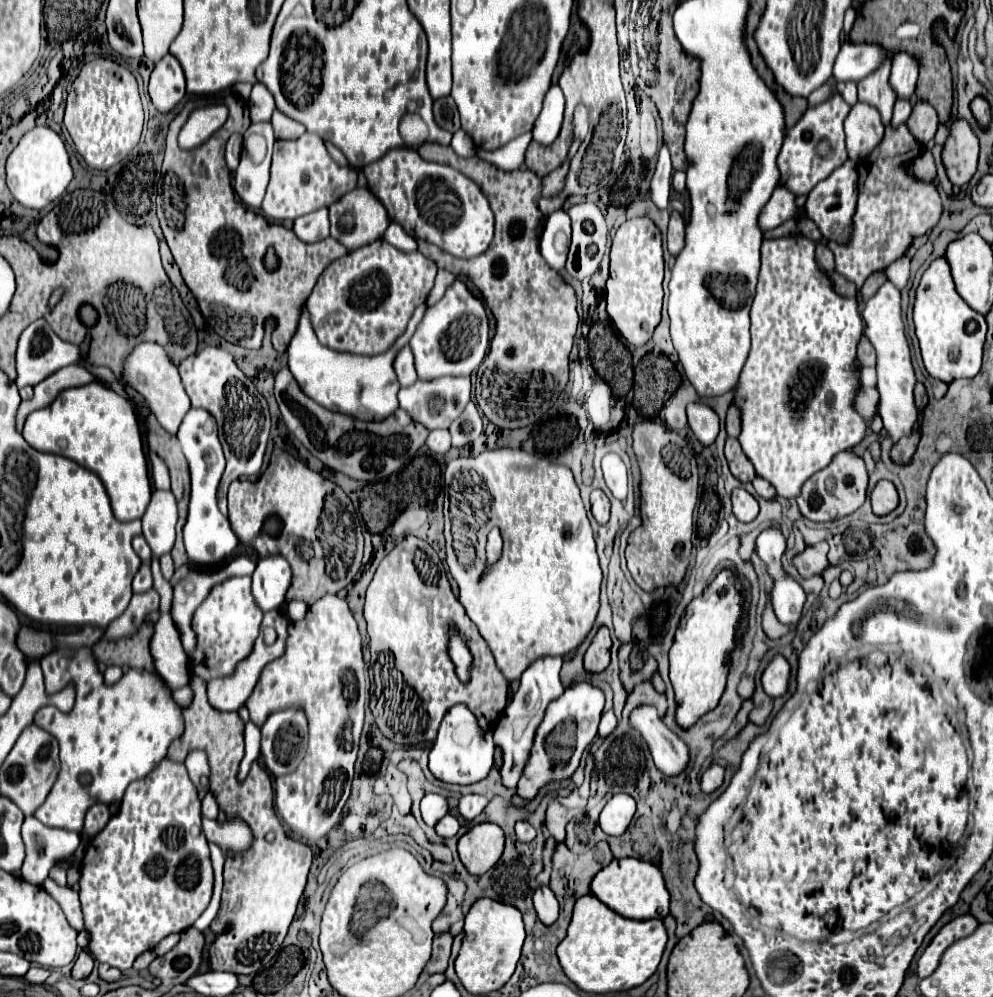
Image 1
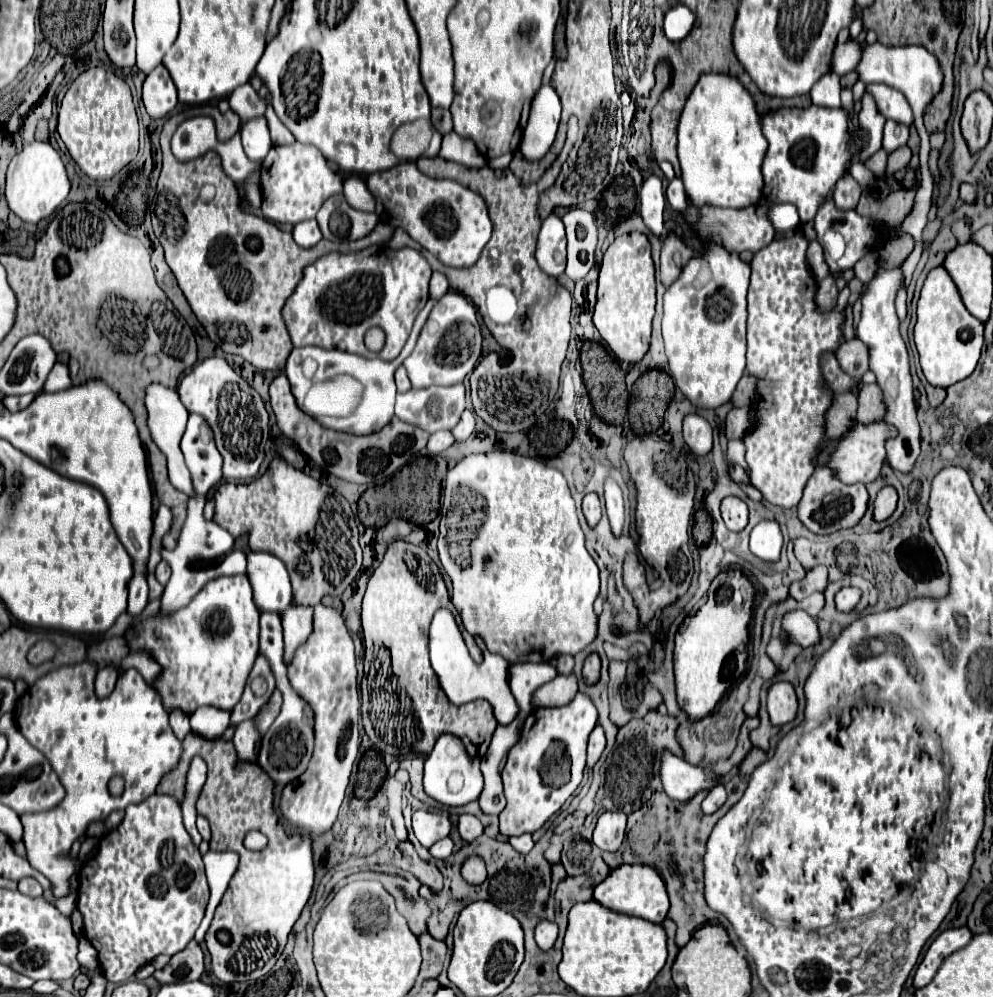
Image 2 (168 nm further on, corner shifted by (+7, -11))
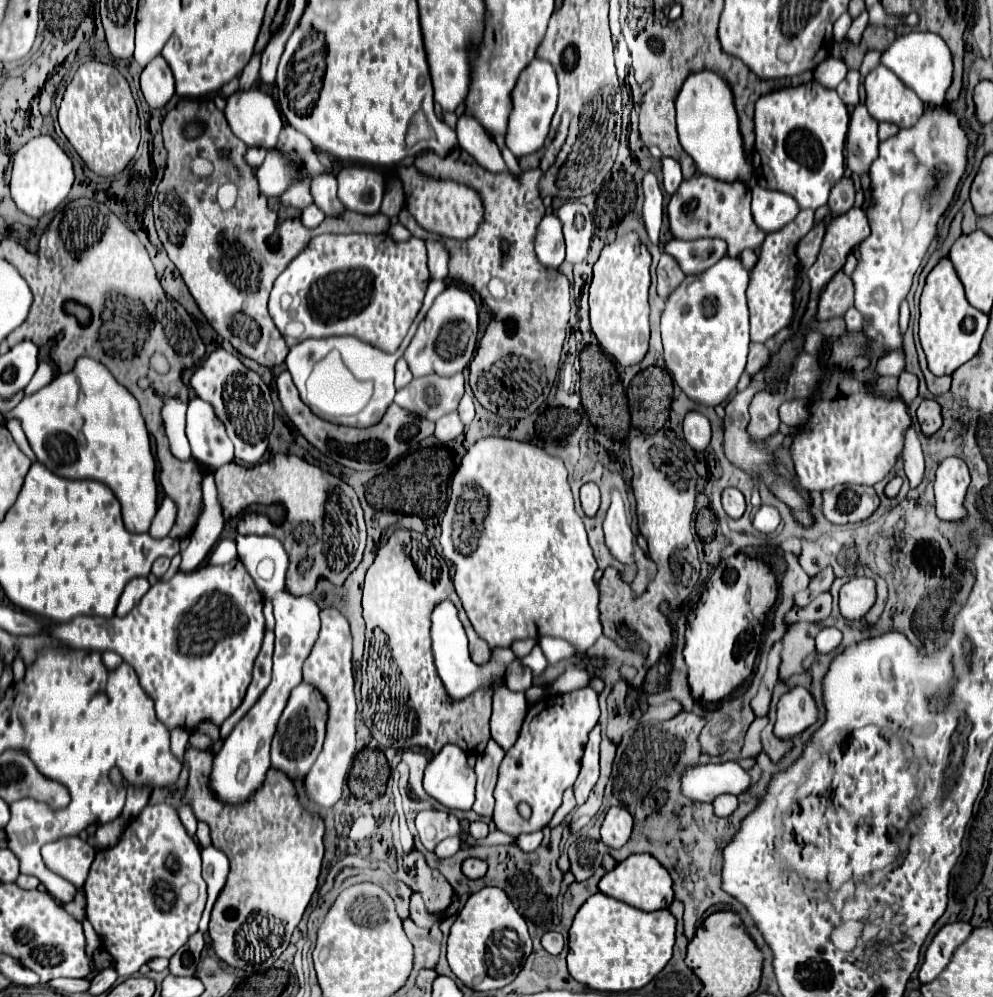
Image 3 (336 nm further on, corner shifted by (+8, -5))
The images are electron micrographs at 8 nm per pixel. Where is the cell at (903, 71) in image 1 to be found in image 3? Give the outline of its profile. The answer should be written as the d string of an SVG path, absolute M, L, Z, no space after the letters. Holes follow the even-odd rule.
M878 65L864 79L866 109L876 121L888 121L898 127L912 127L924 113L920 97L908 89L888 67Z

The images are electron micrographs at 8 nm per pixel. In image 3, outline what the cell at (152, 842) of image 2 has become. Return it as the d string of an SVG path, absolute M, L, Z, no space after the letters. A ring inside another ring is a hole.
M146 805L126 827L114 849L96 853L84 891L88 921L100 935L104 949L114 957L118 975L130 977L154 957L170 959L198 931L198 921L206 905L206 883L200 875L200 849L186 833L172 805Z

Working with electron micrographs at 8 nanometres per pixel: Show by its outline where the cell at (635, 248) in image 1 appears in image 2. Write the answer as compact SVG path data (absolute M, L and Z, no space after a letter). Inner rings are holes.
M637 231L617 237L605 251L599 267L599 291L593 315L599 335L617 359L628 363L643 359L649 349L655 306L656 279L649 239Z

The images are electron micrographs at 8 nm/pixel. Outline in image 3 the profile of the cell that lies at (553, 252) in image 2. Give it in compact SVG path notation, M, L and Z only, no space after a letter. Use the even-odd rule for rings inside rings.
M548 213L538 225L536 235L536 255L544 267L558 269L564 261L564 237L560 219L554 213Z

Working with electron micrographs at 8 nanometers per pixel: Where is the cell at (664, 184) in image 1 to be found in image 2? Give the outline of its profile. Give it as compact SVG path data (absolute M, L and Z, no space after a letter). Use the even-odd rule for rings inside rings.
M649 175L639 191L641 199L641 217L651 233L663 233L663 209L665 209L665 193L661 179L657 175Z

